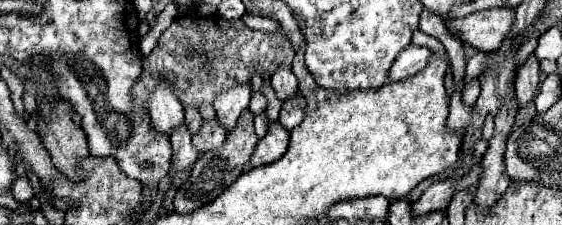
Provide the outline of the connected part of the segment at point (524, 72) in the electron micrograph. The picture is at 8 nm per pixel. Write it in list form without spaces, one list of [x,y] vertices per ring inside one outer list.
[[[529,54],[523,66],[517,68],[513,82],[521,108],[537,96],[537,84],[539,84],[539,60],[535,58],[535,54]]]

